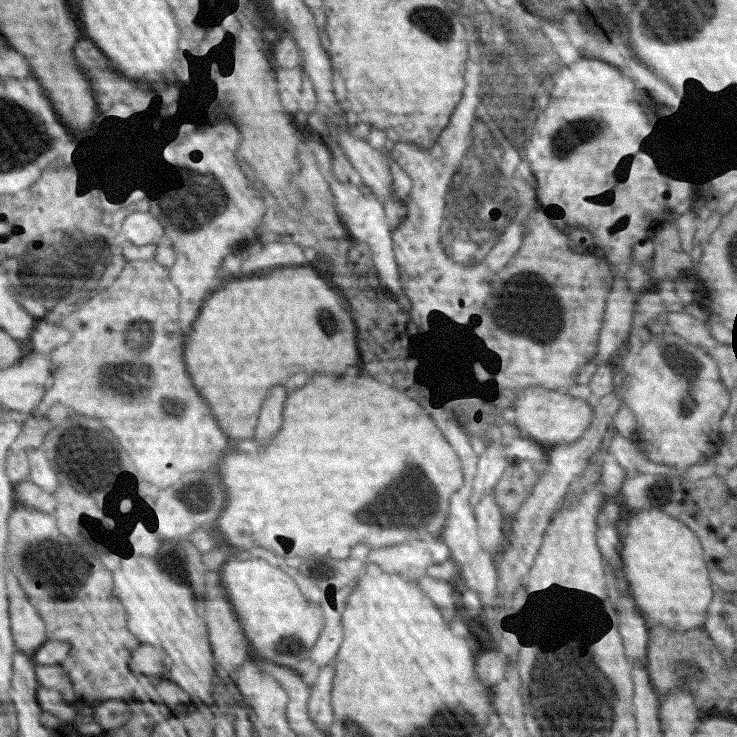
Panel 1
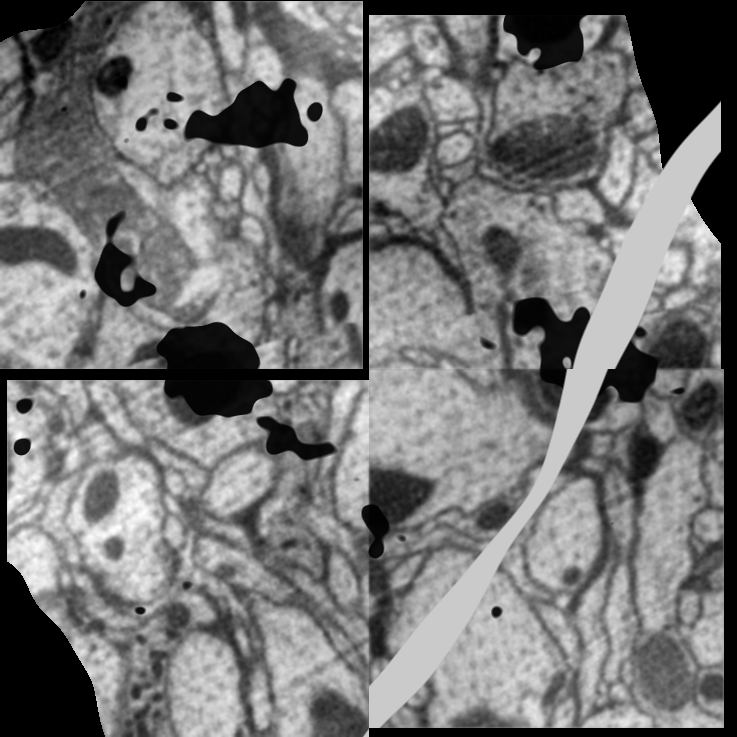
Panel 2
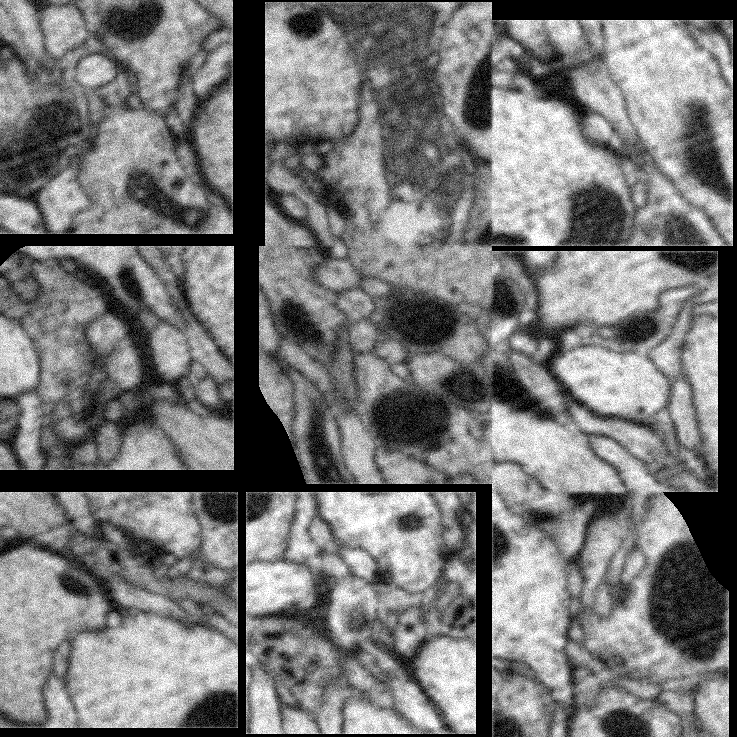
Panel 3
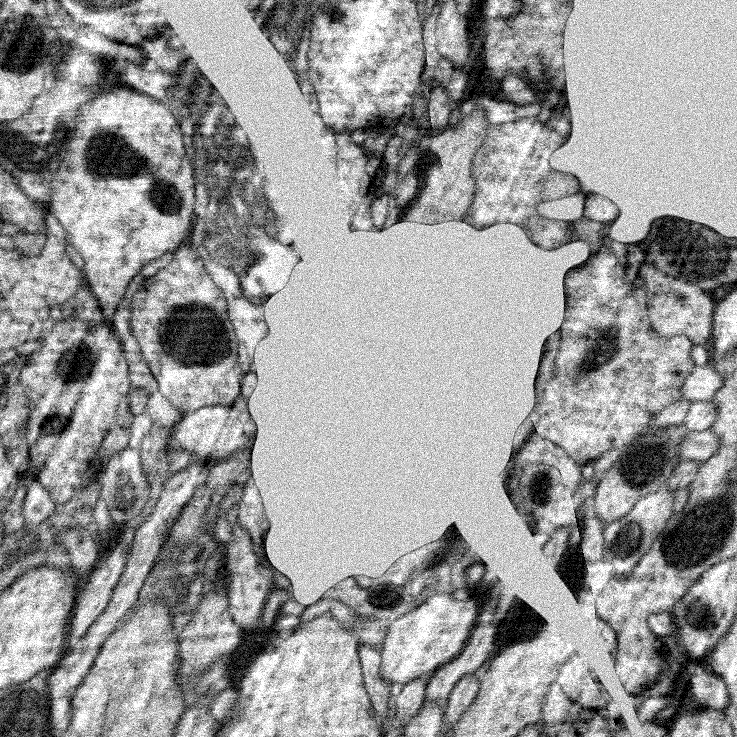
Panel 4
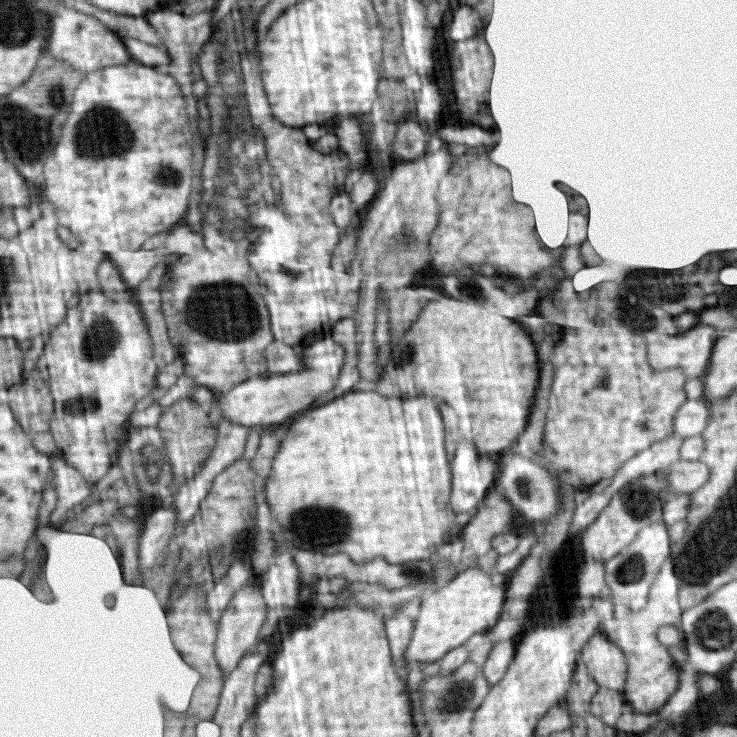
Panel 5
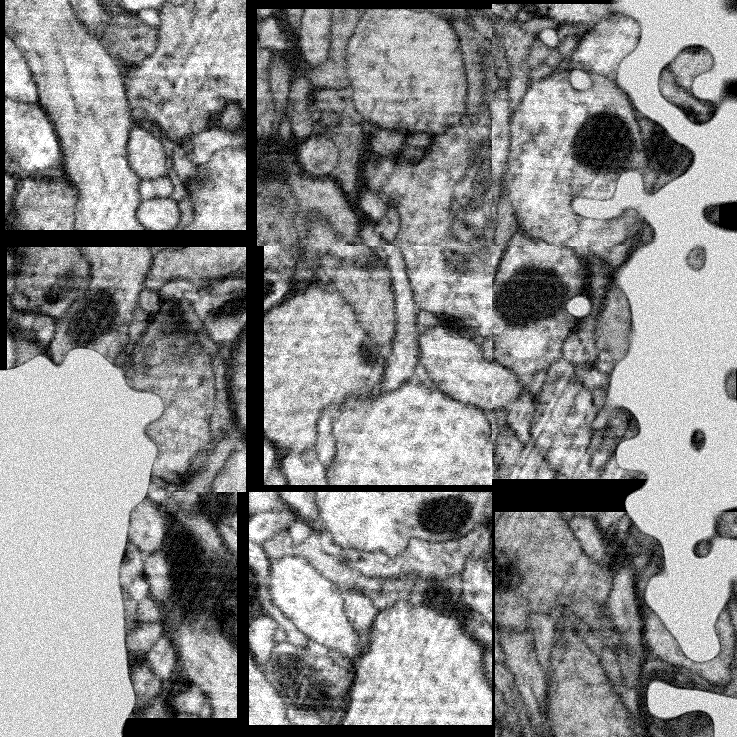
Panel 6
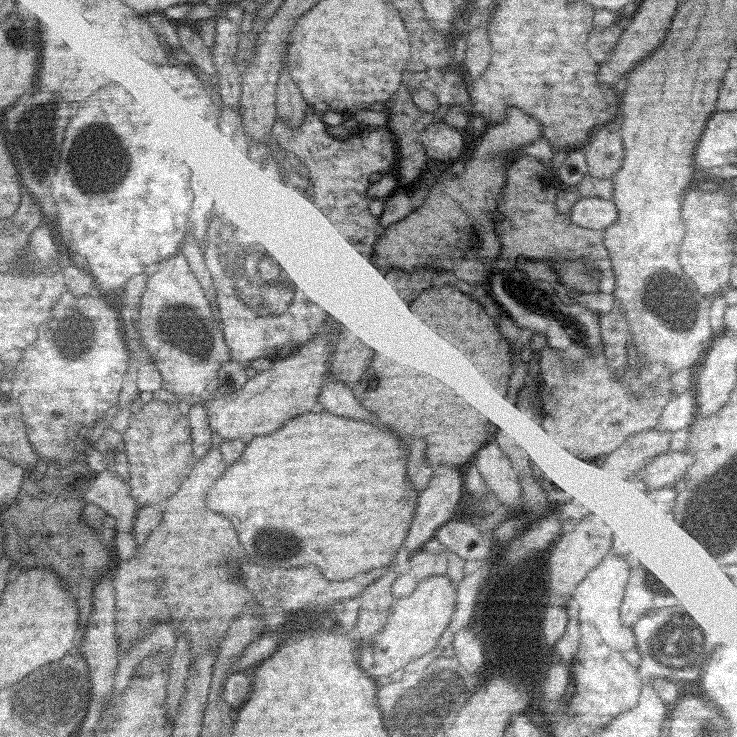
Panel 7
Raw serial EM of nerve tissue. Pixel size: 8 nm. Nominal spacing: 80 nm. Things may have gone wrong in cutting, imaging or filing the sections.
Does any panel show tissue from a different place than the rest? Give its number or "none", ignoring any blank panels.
none

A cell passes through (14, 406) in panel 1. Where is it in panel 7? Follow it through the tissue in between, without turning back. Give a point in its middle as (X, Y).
(682, 411)

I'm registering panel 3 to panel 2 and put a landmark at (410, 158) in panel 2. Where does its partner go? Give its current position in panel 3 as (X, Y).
(128, 45)

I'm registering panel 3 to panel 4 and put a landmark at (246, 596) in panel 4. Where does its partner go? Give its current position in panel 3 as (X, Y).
(539, 39)

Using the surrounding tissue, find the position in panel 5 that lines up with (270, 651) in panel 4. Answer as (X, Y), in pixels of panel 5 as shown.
(302, 627)

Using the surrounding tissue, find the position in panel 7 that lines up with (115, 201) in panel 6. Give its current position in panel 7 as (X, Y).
(641, 200)

